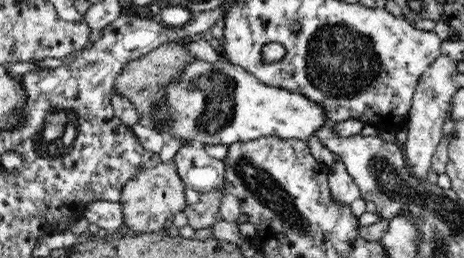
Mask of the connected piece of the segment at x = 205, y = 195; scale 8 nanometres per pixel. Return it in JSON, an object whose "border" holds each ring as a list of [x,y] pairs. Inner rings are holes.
{"border":[[[222,189],[203,192],[197,203],[186,205],[184,211],[188,224],[195,230],[212,227],[221,219],[219,204],[223,194]]]}

